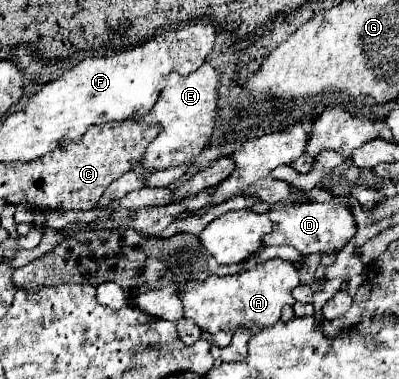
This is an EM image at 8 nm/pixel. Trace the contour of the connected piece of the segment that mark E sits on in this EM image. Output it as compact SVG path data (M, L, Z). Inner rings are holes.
M204 63L196 73L178 75L170 73L168 85L158 99L158 105L144 115L134 117L138 123L160 123L162 133L148 145L146 157L142 167L146 169L170 169L184 161L196 159L206 147L216 127L216 111L218 111L218 87L220 87L220 73L210 65Z

